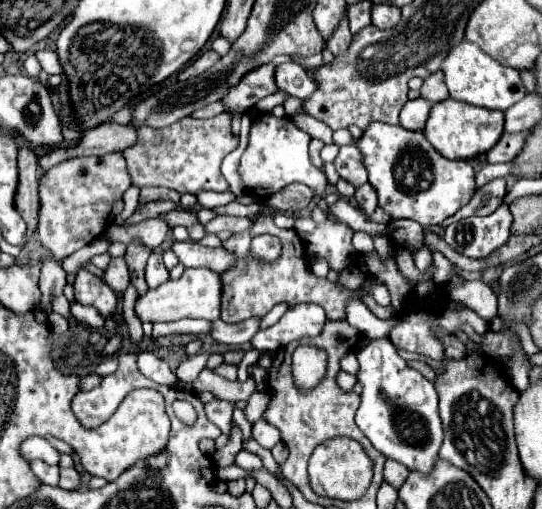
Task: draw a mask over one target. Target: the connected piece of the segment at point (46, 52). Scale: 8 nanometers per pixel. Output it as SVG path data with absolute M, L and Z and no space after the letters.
M43 49L43 51L37 51L37 59L41 61L43 65L43 71L47 71L49 75L55 75L55 73L63 73L63 67L59 63L59 57L55 51L51 49Z

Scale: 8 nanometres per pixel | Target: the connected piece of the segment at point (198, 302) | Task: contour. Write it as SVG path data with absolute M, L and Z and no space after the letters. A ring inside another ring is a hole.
M185 269L181 279L167 281L157 289L149 289L135 303L135 315L145 323L157 321L177 321L183 317L189 319L219 319L219 275L211 269Z

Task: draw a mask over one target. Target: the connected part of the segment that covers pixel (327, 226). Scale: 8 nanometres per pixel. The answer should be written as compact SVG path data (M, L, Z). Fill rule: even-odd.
M311 217L297 219L295 231L307 241L307 249L325 259L331 269L341 271L355 259L355 249L351 245L353 229L339 219L325 219L321 223L315 223Z

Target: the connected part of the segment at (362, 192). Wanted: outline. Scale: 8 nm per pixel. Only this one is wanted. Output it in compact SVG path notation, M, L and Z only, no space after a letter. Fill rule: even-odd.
M365 183L365 185L357 187L355 201L361 211L365 211L367 215L373 215L373 211L377 209L377 191L369 183Z

